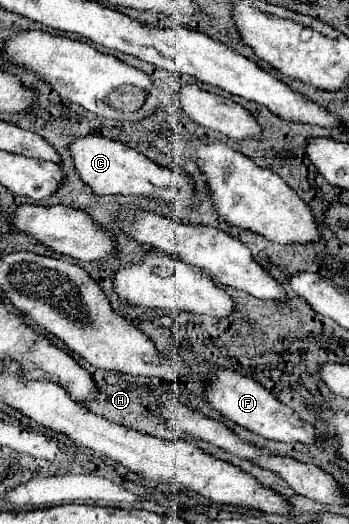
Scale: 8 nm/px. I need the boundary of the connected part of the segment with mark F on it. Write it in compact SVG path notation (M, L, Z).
M217 369L213 371L213 385L205 393L209 405L217 409L223 417L235 421L237 425L273 441L283 443L303 443L303 445L321 445L317 441L315 433L311 431L311 425L305 423L291 407L283 405L279 399L275 399L267 389L263 389L257 381L239 375L237 371L229 369Z

